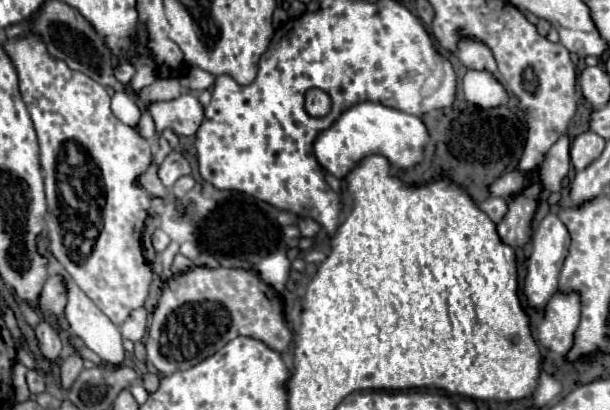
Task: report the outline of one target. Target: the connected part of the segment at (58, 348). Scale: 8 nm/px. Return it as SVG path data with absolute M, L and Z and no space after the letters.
M40 320L38 326L34 328L36 332L36 338L38 338L38 346L42 350L42 354L48 358L48 360L56 360L62 352L62 340L60 340L60 334L58 330L48 324L46 320Z

